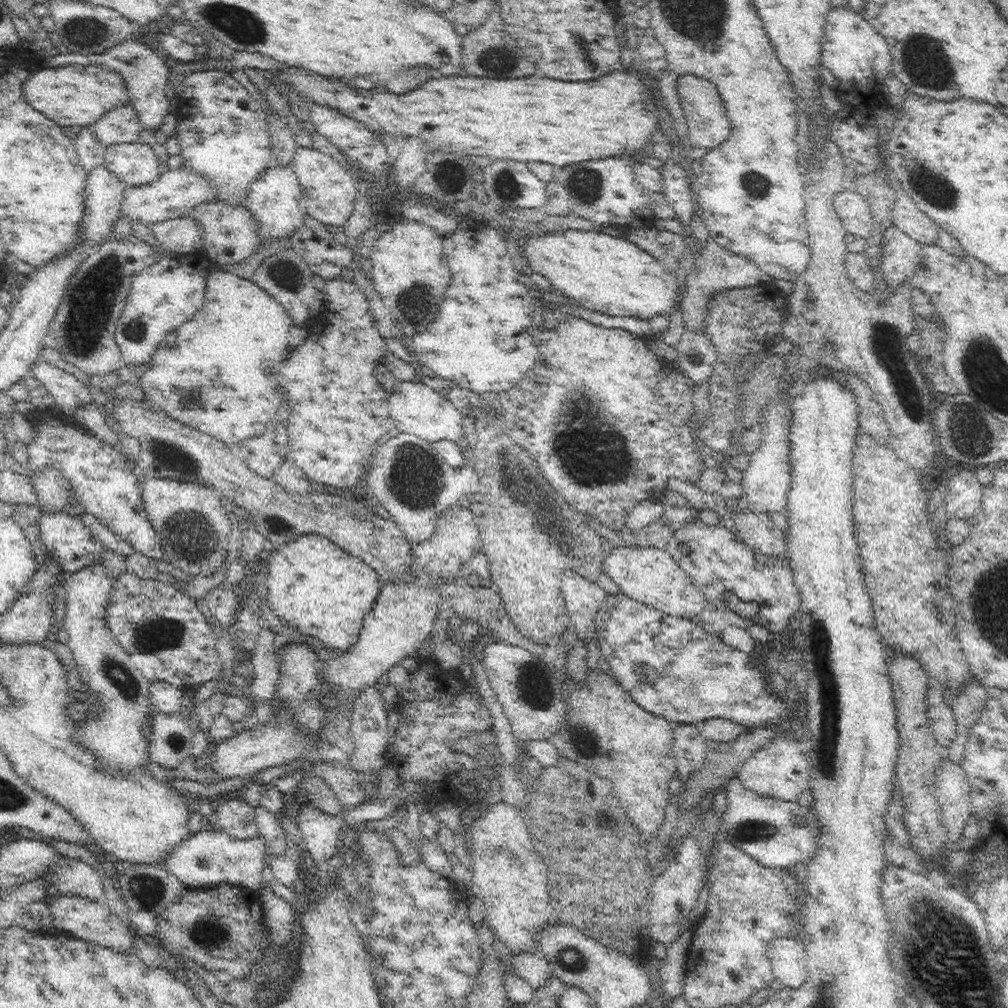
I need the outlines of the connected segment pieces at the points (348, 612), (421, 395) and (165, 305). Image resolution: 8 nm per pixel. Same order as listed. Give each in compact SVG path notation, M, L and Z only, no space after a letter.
M308 534L278 548L282 550L269 557L270 574L263 589L267 606L280 622L306 634L304 640L312 636L334 653L347 651L356 642L363 618L378 596L376 573L320 536Z
M419 380L414 383L395 382L393 392L390 392L390 415L397 432L418 438L427 446L440 441L450 441L455 444L464 434L462 420L465 416L456 410L448 398L442 398L442 394L437 394L425 383L420 384Z
M205 249L190 254L168 250L160 262L133 278L126 306L115 324L115 343L122 354L124 365L135 369L154 364L154 356L164 348L164 338L190 322L204 306L209 278L220 268Z

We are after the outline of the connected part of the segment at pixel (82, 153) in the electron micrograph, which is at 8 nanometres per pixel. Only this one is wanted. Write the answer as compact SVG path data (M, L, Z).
M87 125L74 130L78 132L75 137L76 153L87 171L105 162L106 144L96 134L93 125Z

